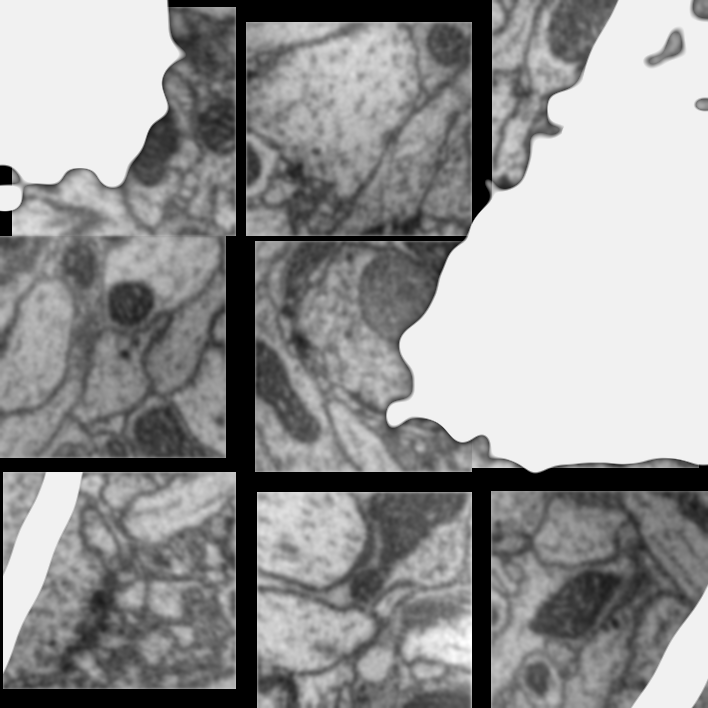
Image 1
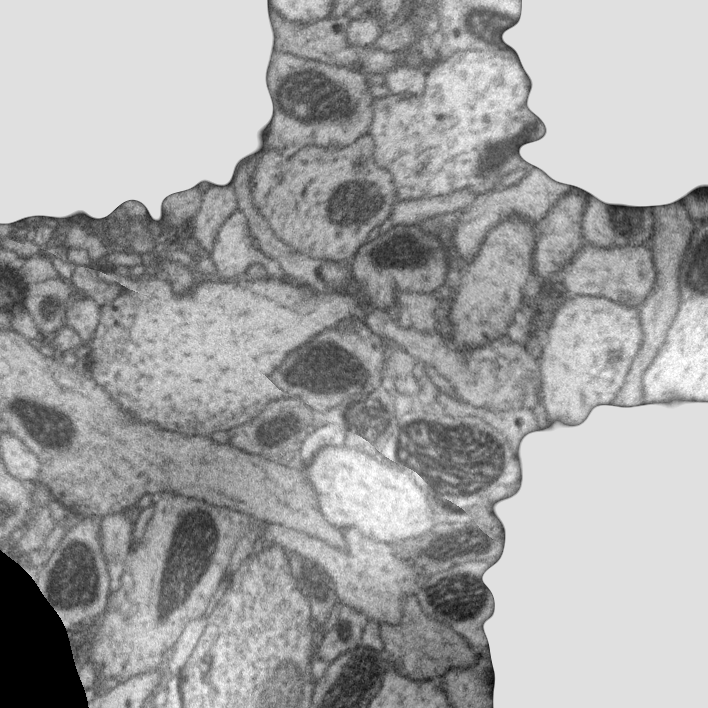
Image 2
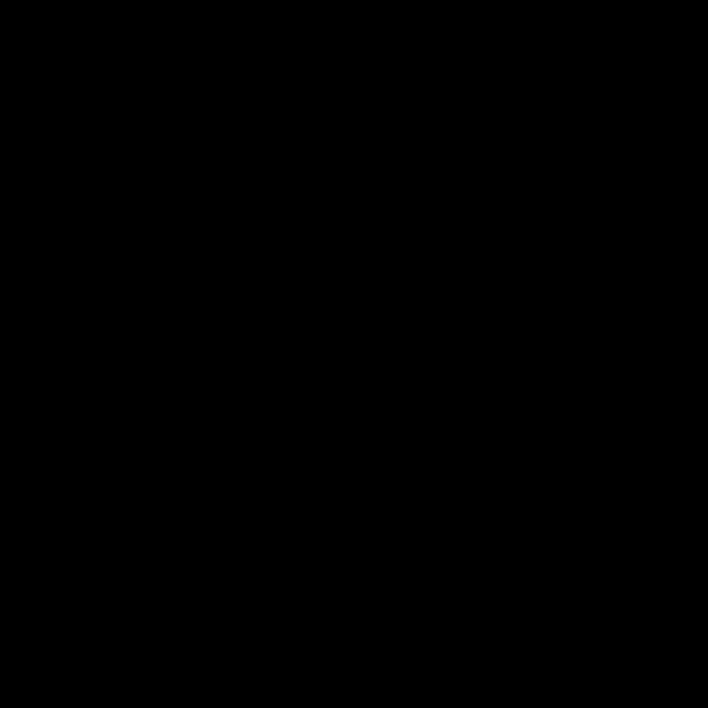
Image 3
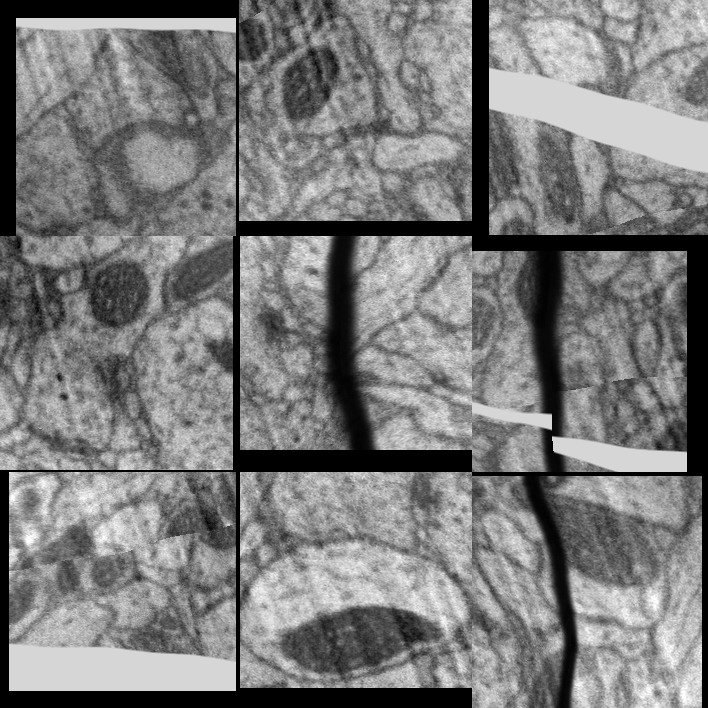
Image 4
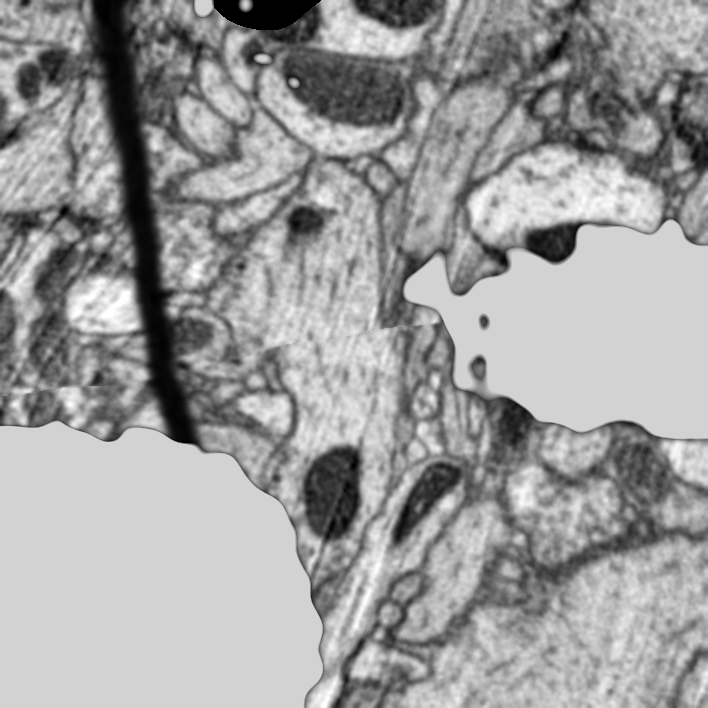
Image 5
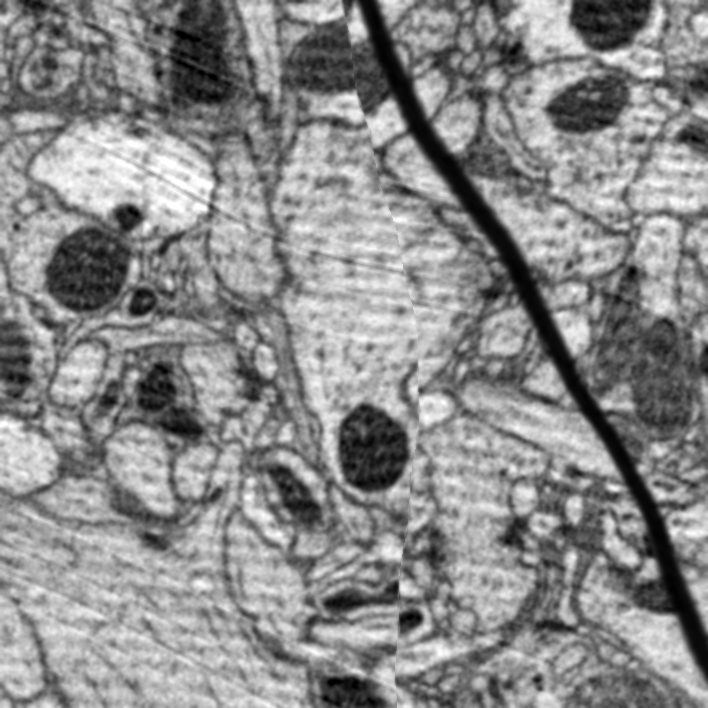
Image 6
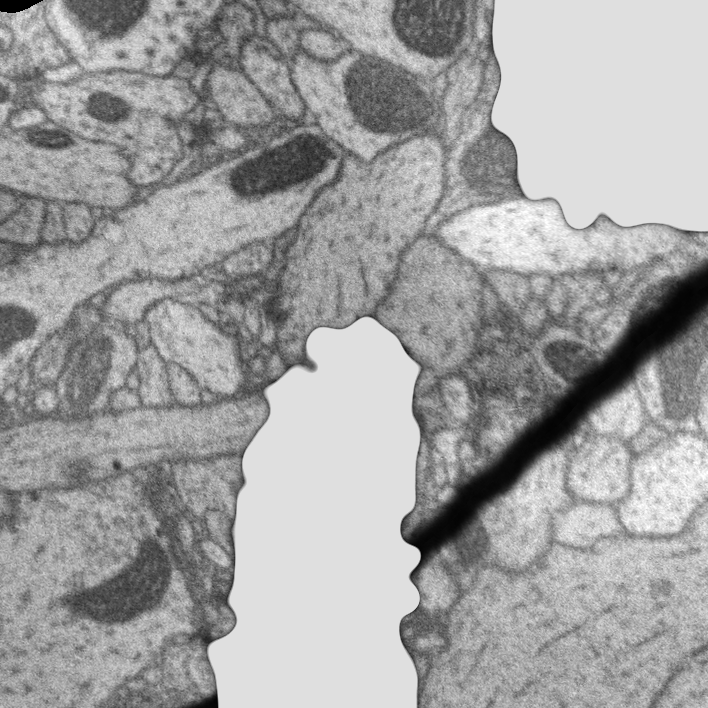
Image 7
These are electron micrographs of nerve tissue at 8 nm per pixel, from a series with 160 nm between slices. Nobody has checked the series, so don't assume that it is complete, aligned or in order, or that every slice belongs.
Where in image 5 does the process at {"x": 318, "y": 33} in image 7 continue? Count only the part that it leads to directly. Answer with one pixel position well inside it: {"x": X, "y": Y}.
{"x": 243, "y": 55}

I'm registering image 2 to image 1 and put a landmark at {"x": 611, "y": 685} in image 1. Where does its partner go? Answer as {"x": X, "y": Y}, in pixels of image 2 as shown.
{"x": 438, "y": 67}

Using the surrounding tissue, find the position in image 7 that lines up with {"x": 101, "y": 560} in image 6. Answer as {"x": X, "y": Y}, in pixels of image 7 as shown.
{"x": 597, "y": 580}

